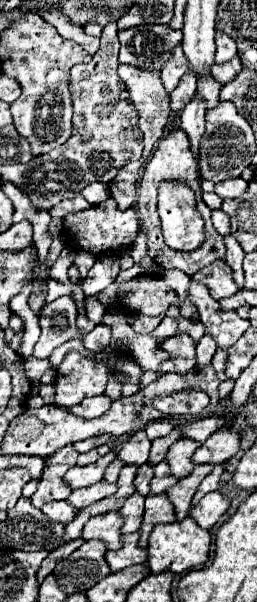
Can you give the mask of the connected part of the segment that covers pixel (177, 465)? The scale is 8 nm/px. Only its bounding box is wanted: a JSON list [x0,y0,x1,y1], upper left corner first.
[167,438,201,480]

